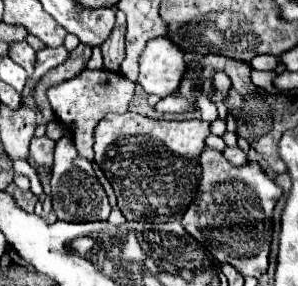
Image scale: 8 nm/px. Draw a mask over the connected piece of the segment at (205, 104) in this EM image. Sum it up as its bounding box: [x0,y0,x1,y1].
[194,85,218,123]

